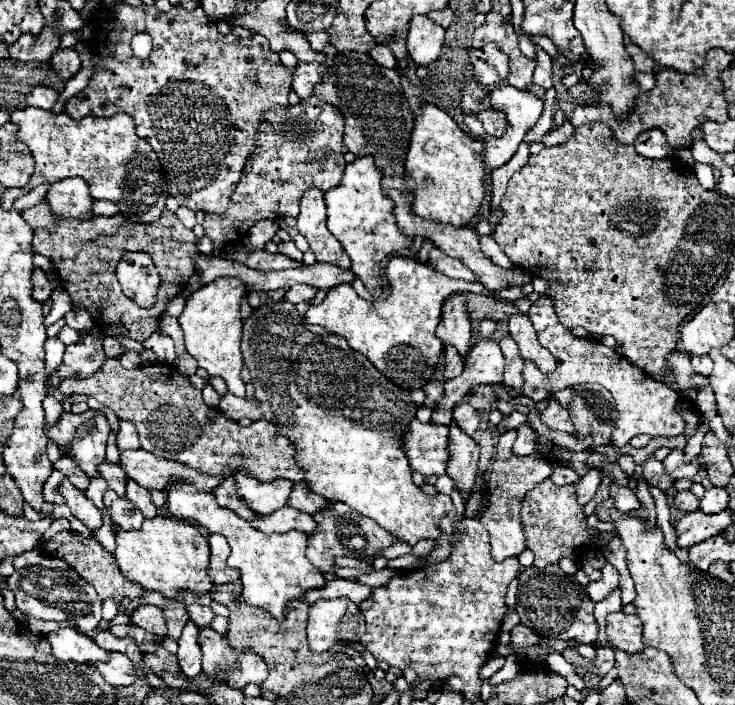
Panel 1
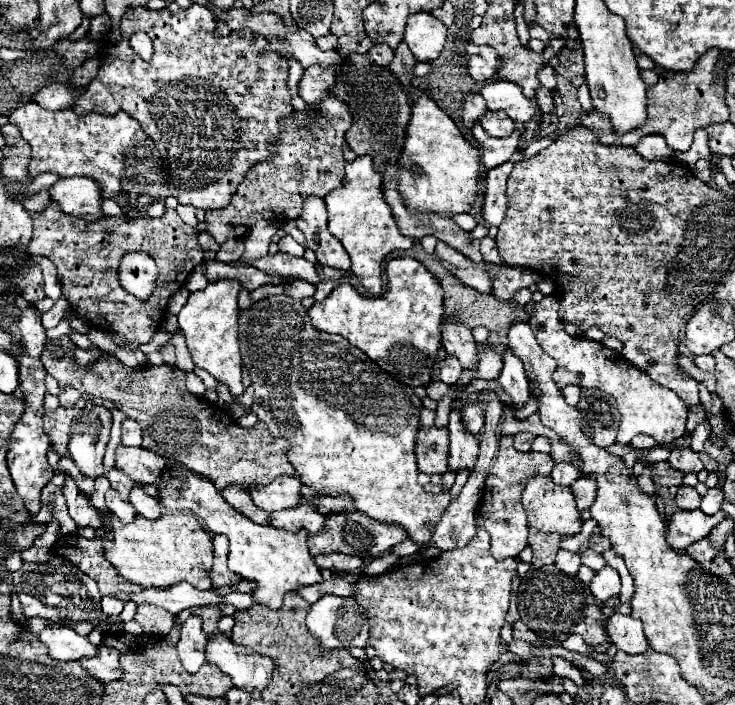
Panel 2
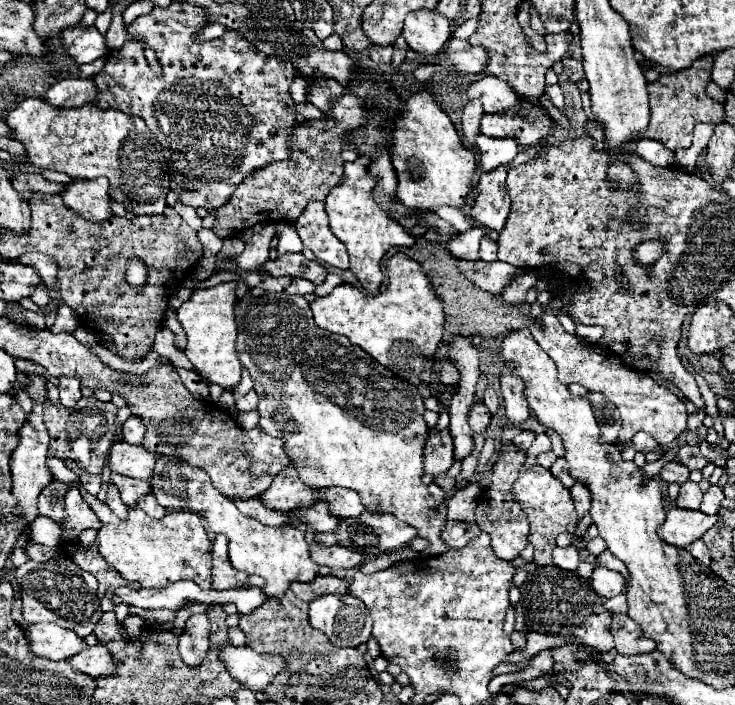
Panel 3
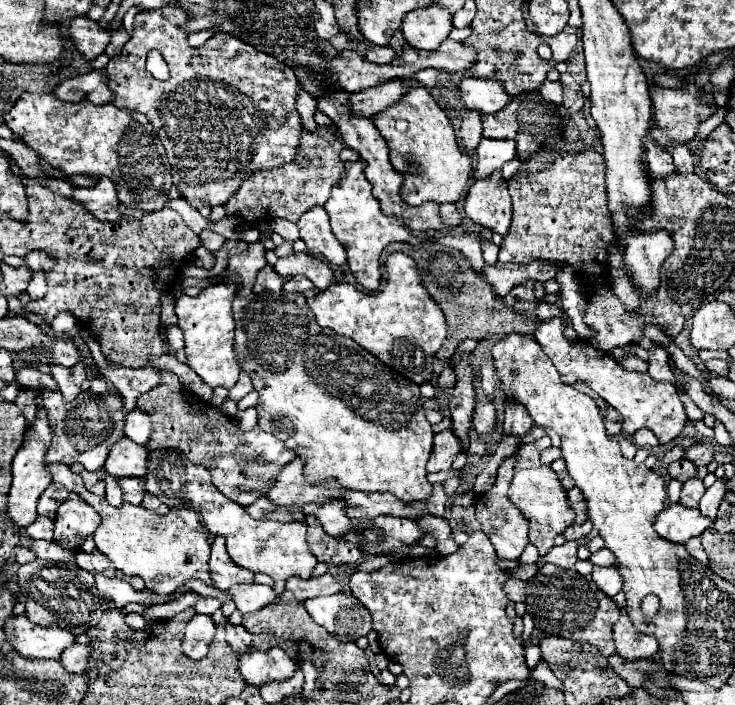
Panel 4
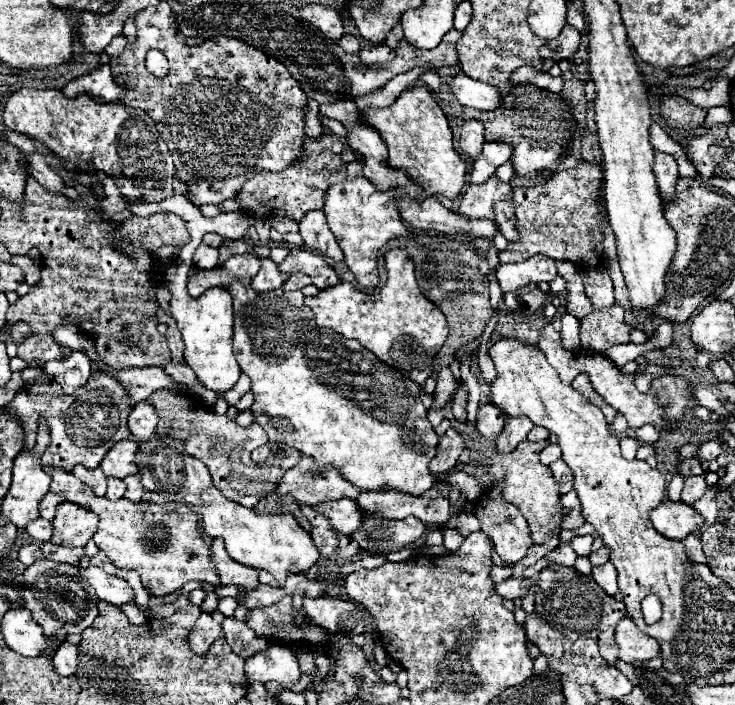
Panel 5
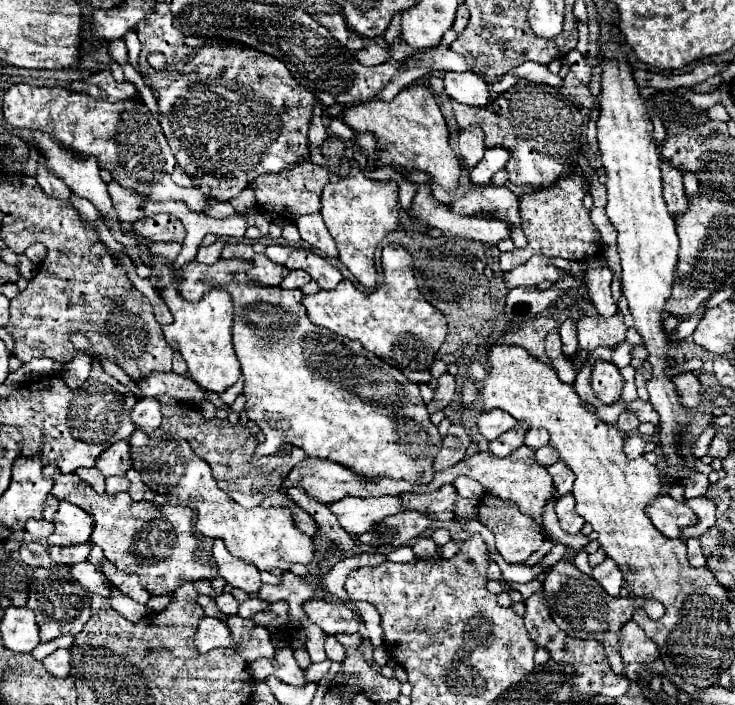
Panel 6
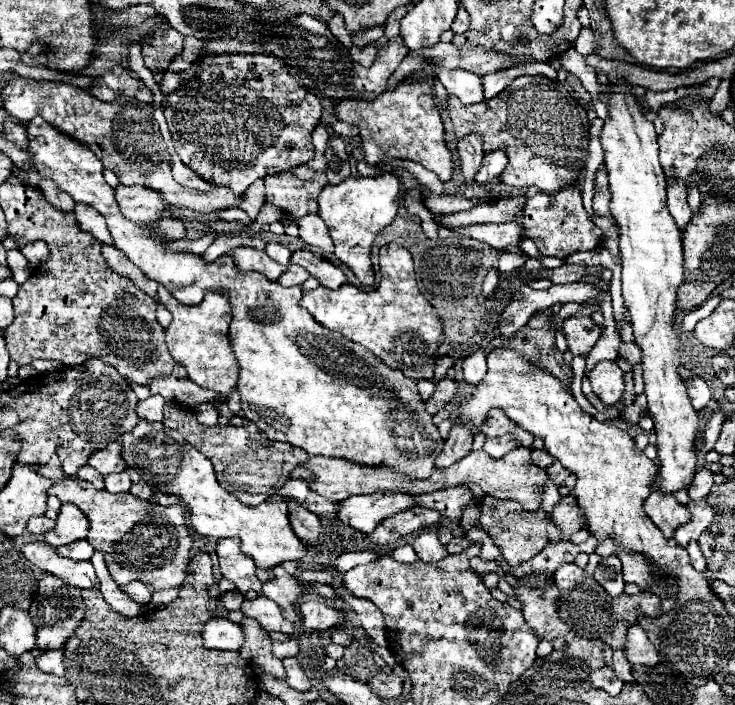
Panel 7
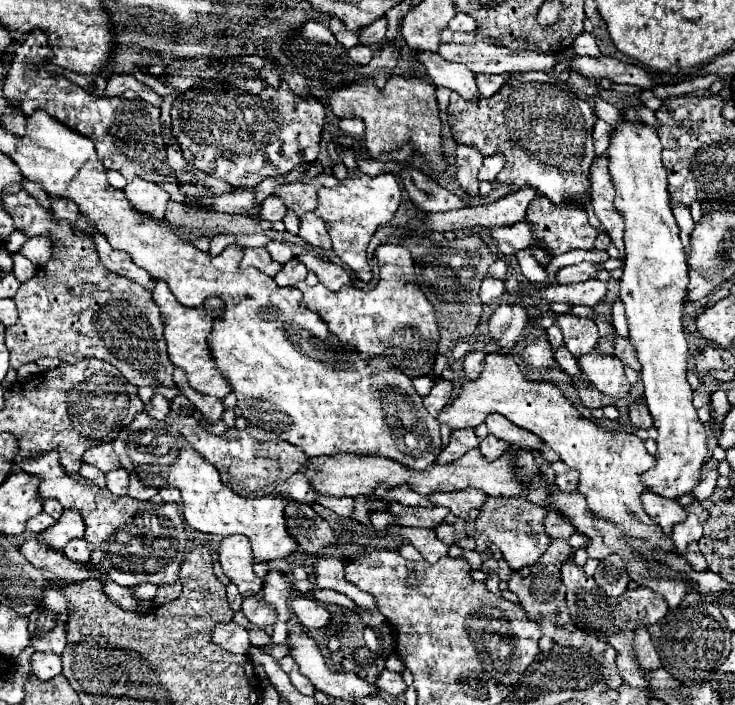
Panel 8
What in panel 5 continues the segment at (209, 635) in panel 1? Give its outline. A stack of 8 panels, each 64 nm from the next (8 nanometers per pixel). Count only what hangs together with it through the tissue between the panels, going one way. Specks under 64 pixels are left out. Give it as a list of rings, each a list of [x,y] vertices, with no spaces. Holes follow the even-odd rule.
[[[270,644],[268,650],[250,656],[244,664],[244,672],[250,682],[276,680],[280,684],[298,682],[300,668],[294,652],[282,644]]]

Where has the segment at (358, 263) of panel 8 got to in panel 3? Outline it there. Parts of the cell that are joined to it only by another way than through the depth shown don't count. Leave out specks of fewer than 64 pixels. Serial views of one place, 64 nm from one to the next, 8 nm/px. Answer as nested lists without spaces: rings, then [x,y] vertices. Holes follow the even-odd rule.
[[[358,156],[356,162],[346,164],[346,172],[336,188],[330,190],[326,196],[326,212],[330,216],[330,230],[336,238],[346,246],[350,254],[350,270],[356,274],[360,284],[368,292],[378,292],[382,286],[382,272],[380,272],[380,260],[392,246],[413,246],[416,242],[414,236],[410,236],[388,212],[380,208],[374,200],[374,186],[376,178],[368,172],[370,158]],[[472,228],[464,234],[460,234],[458,238],[452,238],[448,240],[448,250],[458,258],[464,258],[464,260],[480,260],[478,256],[478,246],[480,246],[480,240],[484,236],[484,230],[480,228]]]

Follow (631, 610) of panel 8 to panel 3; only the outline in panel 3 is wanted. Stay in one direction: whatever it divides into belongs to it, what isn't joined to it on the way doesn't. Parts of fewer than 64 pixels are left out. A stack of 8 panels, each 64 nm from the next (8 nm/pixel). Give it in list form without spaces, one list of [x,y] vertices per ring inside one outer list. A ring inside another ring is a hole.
[[[540,566],[530,572],[520,586],[520,604],[524,608],[526,624],[532,632],[552,634],[552,636],[578,636],[586,646],[598,652],[608,652],[614,648],[610,634],[612,614],[602,606],[602,598],[592,590],[590,580],[570,574],[556,566]]]

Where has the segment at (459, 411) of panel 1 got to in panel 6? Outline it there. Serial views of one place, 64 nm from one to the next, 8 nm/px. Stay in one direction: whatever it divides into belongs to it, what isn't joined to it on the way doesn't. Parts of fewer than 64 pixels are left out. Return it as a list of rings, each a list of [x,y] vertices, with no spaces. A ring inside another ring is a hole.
[[[502,410],[480,412],[480,418],[478,418],[478,430],[486,440],[496,440],[496,436],[504,434],[514,424],[516,420],[508,416],[508,412],[502,412]]]

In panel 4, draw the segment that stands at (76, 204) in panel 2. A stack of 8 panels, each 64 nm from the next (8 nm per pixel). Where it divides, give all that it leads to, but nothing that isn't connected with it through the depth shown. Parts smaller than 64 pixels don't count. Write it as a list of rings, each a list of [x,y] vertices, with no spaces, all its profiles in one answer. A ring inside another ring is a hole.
[[[100,178],[94,186],[88,188],[74,186],[70,200],[82,204],[92,216],[96,216],[96,220],[116,222],[122,218],[122,214],[118,212],[116,188],[108,178]]]

